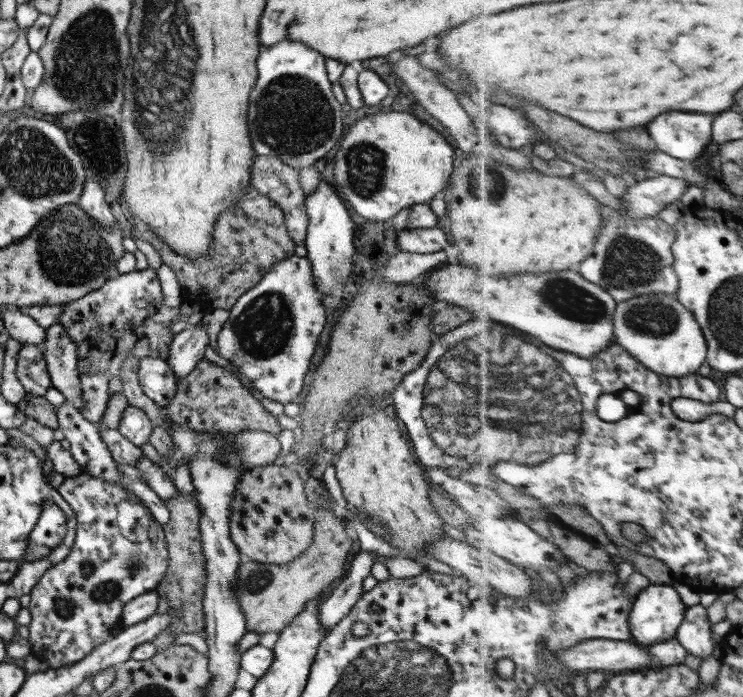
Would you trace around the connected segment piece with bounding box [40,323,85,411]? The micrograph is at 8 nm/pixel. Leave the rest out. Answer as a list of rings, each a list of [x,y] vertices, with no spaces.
[[[52,324],[45,329],[40,349],[46,362],[50,384],[61,392],[66,402],[79,411],[85,399],[81,397],[79,375],[75,369],[75,348],[68,337],[61,324]]]

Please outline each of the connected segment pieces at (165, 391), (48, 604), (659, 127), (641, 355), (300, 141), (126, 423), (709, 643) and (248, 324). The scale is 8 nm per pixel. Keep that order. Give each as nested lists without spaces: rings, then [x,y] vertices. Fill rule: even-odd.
[[[139,359],[136,375],[143,394],[157,406],[166,407],[169,400],[175,396],[178,380],[164,360]]]
[[[80,472],[75,477],[64,477],[62,484],[56,489],[56,492],[63,497],[62,504],[64,508],[70,508],[72,515],[70,532],[73,536],[73,544],[71,544],[71,550],[69,554],[57,562],[55,566],[47,568],[43,572],[43,576],[37,580],[37,584],[29,591],[29,605],[27,607],[30,615],[30,622],[26,624],[28,628],[27,643],[29,643],[29,649],[31,649],[32,656],[39,659],[41,662],[47,663],[48,668],[56,669],[63,665],[70,665],[71,663],[81,660],[85,655],[88,655],[95,647],[99,646],[102,642],[105,642],[109,637],[109,631],[111,628],[118,626],[120,620],[120,614],[126,602],[133,600],[133,598],[145,594],[145,592],[151,592],[156,590],[156,586],[163,578],[165,571],[167,570],[167,549],[165,544],[165,537],[162,531],[162,526],[155,521],[155,518],[150,516],[148,511],[139,502],[139,498],[128,492],[127,489],[123,489],[116,483],[104,482],[103,478],[99,476],[91,476],[87,473]]]
[[[669,112],[649,124],[649,132],[659,151],[684,161],[697,160],[707,145],[713,142],[713,114]]]
[[[645,294],[619,303],[615,312],[615,337],[615,343],[623,346],[633,358],[663,376],[679,378],[697,374],[701,366],[708,362],[708,344],[703,336],[703,328],[695,320],[695,314],[679,302],[677,295],[667,299],[667,294]]]
[[[283,40],[262,48],[256,58],[257,80],[249,92],[247,131],[257,155],[275,155],[298,169],[314,164],[334,148],[343,132],[341,104],[331,92],[324,56],[301,41]]]
[[[127,405],[119,418],[117,430],[135,446],[147,444],[153,424],[147,415],[138,408]]]
[[[696,604],[687,607],[686,620],[678,630],[677,638],[687,648],[689,654],[705,660],[717,647],[714,640],[713,624],[708,614],[708,608]]]
[[[292,255],[273,265],[250,290],[237,297],[217,340],[218,355],[235,366],[237,372],[251,382],[257,398],[268,406],[276,402],[287,404],[299,395],[305,372],[311,366],[311,356],[315,354],[315,346],[325,324],[325,310],[319,300],[320,294],[313,287],[309,260]]]

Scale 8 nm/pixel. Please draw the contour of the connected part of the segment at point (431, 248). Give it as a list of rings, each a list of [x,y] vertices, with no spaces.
[[[413,228],[397,232],[400,252],[432,254],[450,250],[443,232],[439,228]]]

